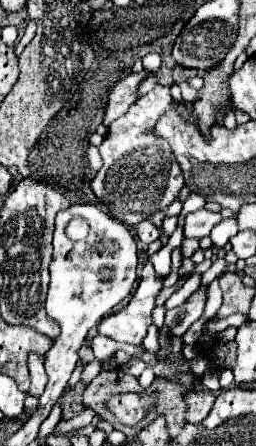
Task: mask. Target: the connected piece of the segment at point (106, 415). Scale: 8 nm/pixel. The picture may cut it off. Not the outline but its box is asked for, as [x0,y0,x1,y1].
[83,367,143,425]

